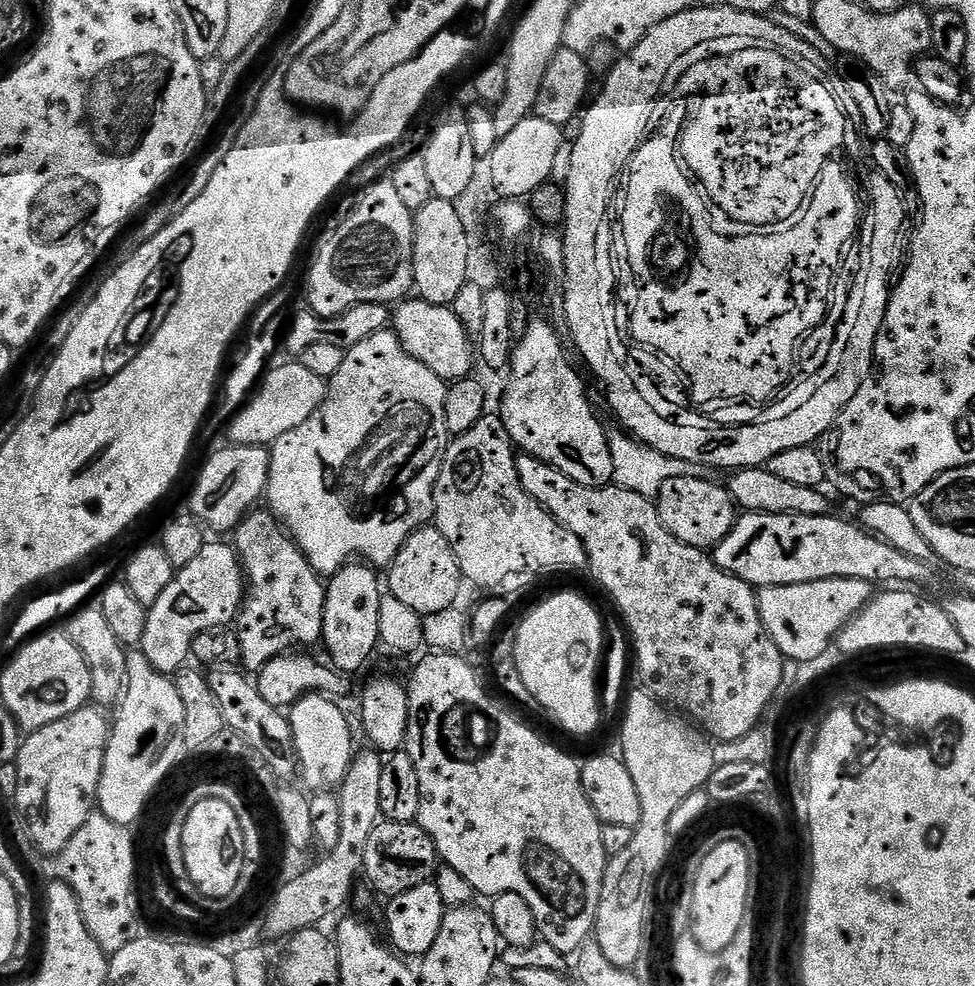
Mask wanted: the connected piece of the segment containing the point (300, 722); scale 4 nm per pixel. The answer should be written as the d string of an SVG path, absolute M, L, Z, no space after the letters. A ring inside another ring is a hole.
M309 694L290 708L298 776L304 779L303 787L312 794L328 794L339 789L354 755L352 728L335 702L324 694Z

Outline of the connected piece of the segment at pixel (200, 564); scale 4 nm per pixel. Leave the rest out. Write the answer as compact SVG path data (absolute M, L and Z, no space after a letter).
M205 543L202 554L190 561L190 566L179 569L173 575L170 586L162 590L162 598L148 608L146 634L142 634L139 651L146 654L154 670L165 674L181 671L198 634L212 632L235 621L240 614L240 605L244 603L245 591L244 569L240 567L235 547L231 543Z

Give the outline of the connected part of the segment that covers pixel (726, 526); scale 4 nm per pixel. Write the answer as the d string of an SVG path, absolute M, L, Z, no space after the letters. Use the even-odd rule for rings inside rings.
M670 478L661 486L658 507L666 530L670 530L674 538L678 538L686 546L705 550L715 549L722 538L730 534L738 519L736 501L725 485L698 481L697 478Z

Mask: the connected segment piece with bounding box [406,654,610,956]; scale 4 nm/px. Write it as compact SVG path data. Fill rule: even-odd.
M428 654L425 660L416 664L412 672L412 681L407 681L408 705L410 718L408 719L408 739L406 751L410 762L414 762L414 770L418 770L418 814L415 823L420 825L436 847L436 855L445 865L453 867L462 878L470 882L476 894L491 898L498 894L519 894L530 902L530 910L534 913L537 933L541 939L550 943L565 956L575 955L581 945L587 943L596 925L597 910L602 894L604 872L608 868L609 857L602 846L601 824L594 806L590 806L590 798L586 798L586 790L582 786L580 764L568 752L555 748L548 740L543 740L532 728L527 728L520 720L515 720L490 693L484 689L480 676L467 664L460 654Z

